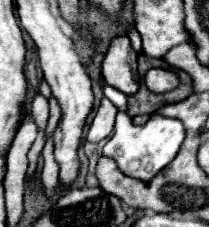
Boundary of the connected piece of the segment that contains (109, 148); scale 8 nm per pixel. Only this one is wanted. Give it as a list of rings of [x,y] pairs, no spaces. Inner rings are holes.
[[[104,84],[104,96],[118,108],[118,116],[116,116],[116,126],[114,126],[114,134],[112,138],[106,142],[104,146],[104,154],[114,158],[118,168],[126,174],[126,176],[132,176],[132,178],[140,178],[140,180],[150,180],[152,176],[156,176],[164,166],[168,166],[184,138],[186,138],[186,132],[184,132],[184,126],[180,120],[176,118],[164,118],[164,116],[150,116],[150,120],[144,124],[144,126],[134,126],[132,124],[132,118],[127,113],[127,100],[126,96]]]

